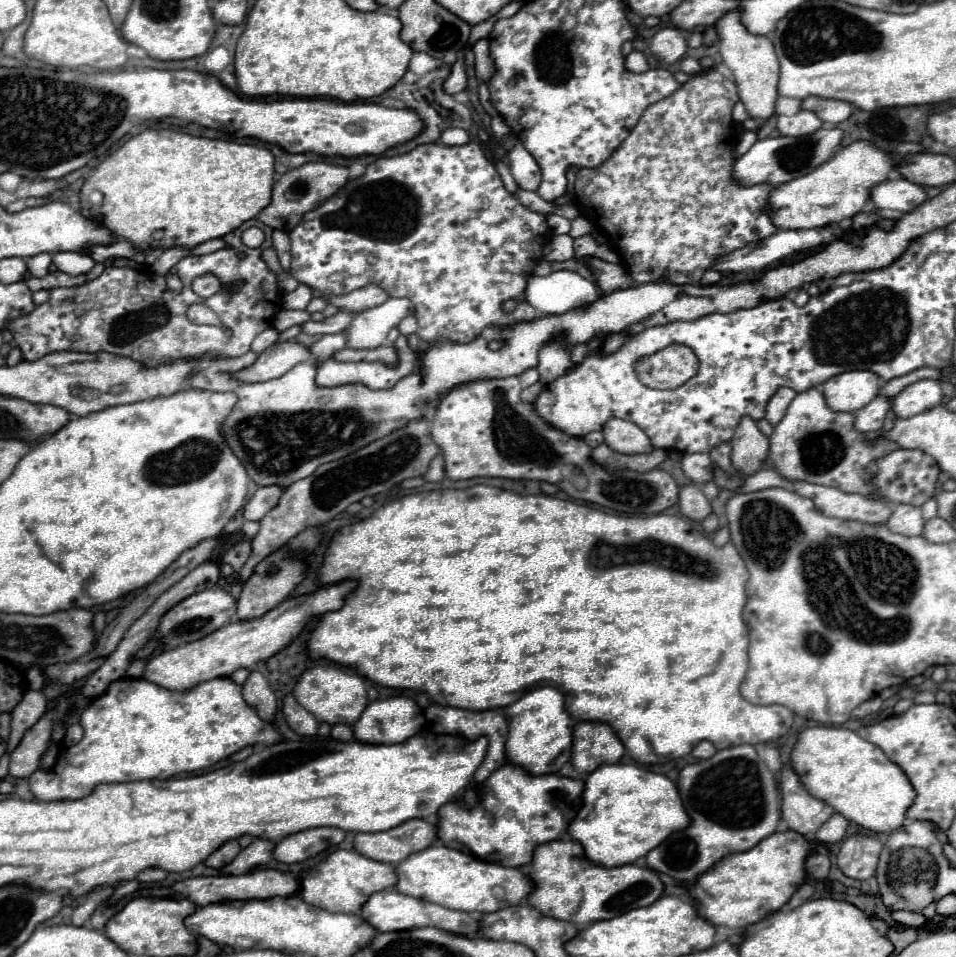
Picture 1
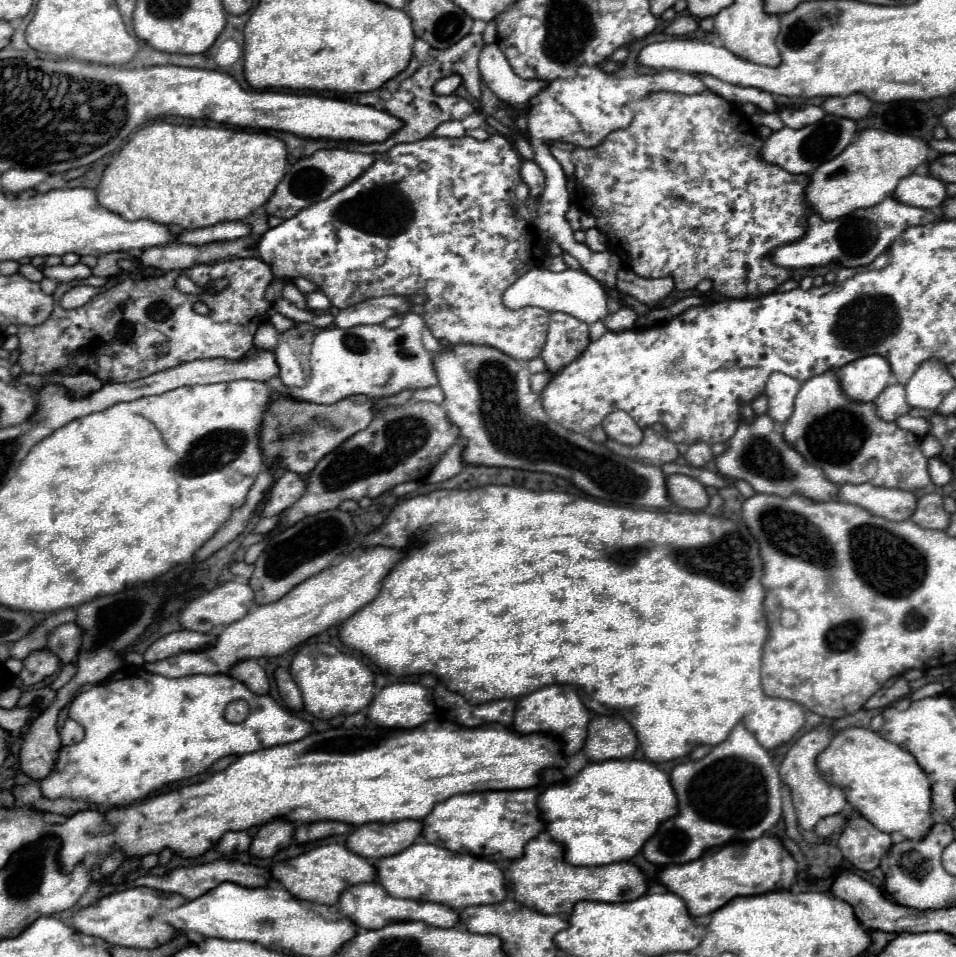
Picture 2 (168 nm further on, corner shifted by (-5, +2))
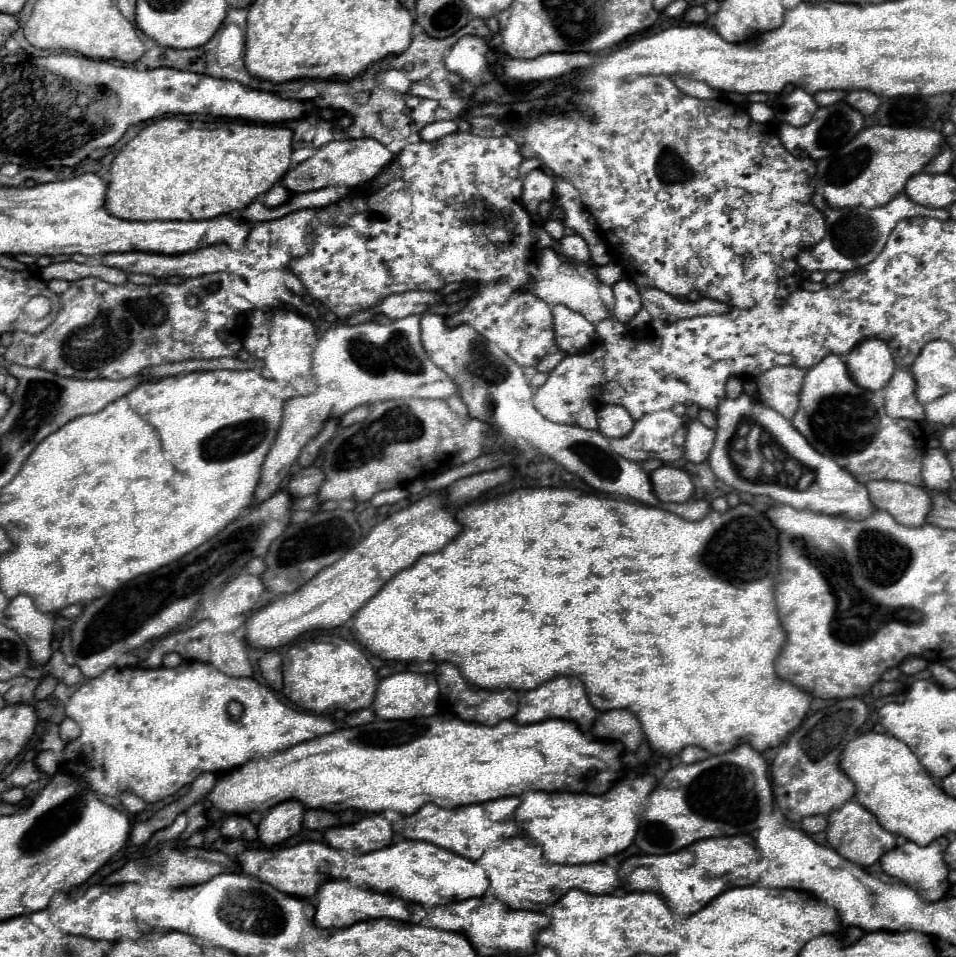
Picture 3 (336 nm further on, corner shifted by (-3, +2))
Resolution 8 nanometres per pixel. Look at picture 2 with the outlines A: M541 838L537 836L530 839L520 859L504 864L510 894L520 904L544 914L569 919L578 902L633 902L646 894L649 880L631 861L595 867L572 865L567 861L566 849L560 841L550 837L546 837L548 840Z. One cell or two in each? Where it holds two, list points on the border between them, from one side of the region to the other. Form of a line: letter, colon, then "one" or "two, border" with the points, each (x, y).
A: one

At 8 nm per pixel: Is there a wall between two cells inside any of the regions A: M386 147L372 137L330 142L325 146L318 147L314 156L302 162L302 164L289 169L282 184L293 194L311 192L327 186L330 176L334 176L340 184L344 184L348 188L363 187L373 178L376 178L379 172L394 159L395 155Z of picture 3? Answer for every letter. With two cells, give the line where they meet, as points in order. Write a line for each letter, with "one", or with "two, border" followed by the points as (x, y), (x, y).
A: one

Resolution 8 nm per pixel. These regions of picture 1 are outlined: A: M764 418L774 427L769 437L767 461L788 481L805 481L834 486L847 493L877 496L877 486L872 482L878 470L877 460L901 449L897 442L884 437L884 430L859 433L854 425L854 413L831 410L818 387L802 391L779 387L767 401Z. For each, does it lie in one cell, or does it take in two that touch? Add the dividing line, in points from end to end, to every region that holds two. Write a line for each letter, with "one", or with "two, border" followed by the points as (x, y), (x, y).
A: two, border (798, 391), (788, 403), (782, 418), (773, 426)

